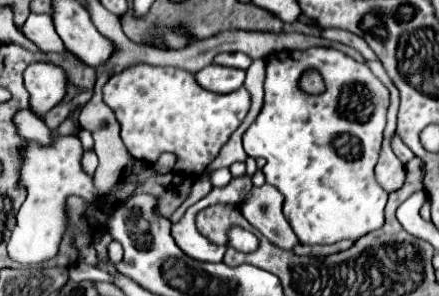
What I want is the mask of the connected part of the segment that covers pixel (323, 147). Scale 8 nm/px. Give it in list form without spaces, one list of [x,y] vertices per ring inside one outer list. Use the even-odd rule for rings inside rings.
[[[313,47],[304,51],[283,50],[267,57],[263,107],[259,117],[243,135],[243,149],[247,155],[263,157],[267,161],[261,171],[265,173],[267,183],[283,193],[283,213],[301,243],[337,243],[341,239],[357,241],[359,237],[383,227],[387,193],[383,193],[381,185],[375,181],[373,169],[379,159],[387,107],[387,87],[365,63],[357,63],[341,51]],[[308,69],[319,69],[323,75],[327,87],[323,95],[301,95],[297,89],[299,77]]]

